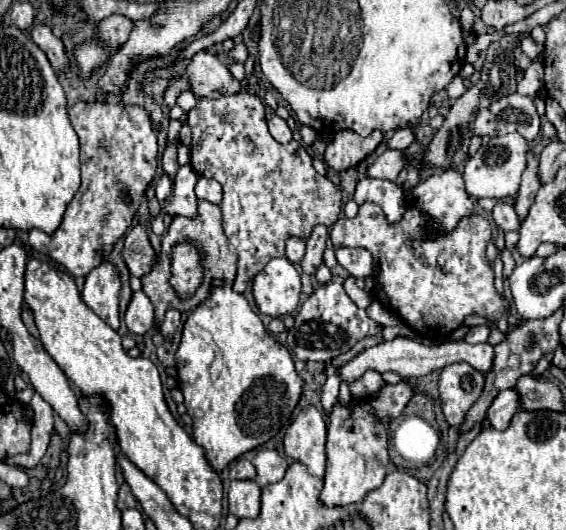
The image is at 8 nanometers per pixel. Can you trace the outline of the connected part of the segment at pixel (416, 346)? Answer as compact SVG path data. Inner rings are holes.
M394 338L390 342L380 342L368 350L364 350L362 354L358 354L352 362L348 362L340 368L340 376L342 376L342 380L352 382L352 380L360 378L360 374L364 374L364 370L374 368L378 372L392 370L404 378L418 378L418 376L430 374L432 370L442 370L444 366L454 364L454 362L468 362L470 366L474 366L476 370L486 374L492 368L492 344L468 344L464 340L460 340L460 342L450 340L450 342L444 342L440 346L424 346L416 340Z

